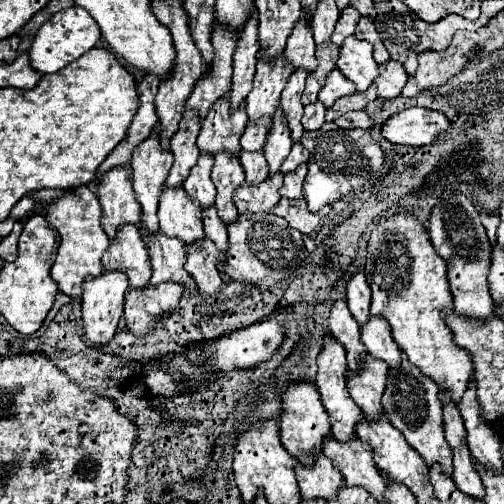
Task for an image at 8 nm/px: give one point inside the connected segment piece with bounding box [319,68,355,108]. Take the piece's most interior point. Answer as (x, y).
(337, 85)

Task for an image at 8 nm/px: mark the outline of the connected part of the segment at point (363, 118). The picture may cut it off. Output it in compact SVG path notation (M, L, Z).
M365 110L345 112L345 116L339 116L339 118L335 120L335 124L341 126L341 128L363 128L363 130L367 130L367 128L373 126L373 122L369 120L369 116L367 116Z

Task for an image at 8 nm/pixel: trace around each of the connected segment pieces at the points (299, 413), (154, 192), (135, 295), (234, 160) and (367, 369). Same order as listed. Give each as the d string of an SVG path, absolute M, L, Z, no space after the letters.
M297 380L297 382L289 382L283 392L281 392L281 444L289 450L291 456L295 456L301 464L311 466L315 460L315 454L321 450L323 438L331 436L331 424L329 424L329 416L321 404L319 392L315 388L315 384L307 382L307 380Z
M153 130L151 136L133 150L131 168L133 168L133 190L137 202L143 208L143 222L147 232L157 232L157 202L165 184L165 176L173 164L169 150L163 150L159 144L159 132Z
M163 282L163 284L147 284L145 288L129 288L125 296L125 322L133 334L147 334L153 330L155 322L161 320L165 314L173 312L179 304L185 286L181 282Z
M219 152L215 156L215 164L213 164L213 182L217 186L217 198L215 198L215 206L219 210L219 216L225 224L237 220L239 212L233 204L233 192L245 182L245 174L239 162L239 156L231 154L231 152Z
M367 354L361 360L361 368L357 368L357 372L349 372L347 376L349 394L355 404L361 406L367 420L375 420L383 414L381 394L385 390L387 368L389 366L385 366L385 362Z

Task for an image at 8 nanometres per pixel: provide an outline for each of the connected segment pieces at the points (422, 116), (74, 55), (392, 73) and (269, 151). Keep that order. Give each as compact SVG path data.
M407 108L381 126L381 136L391 144L401 146L425 146L431 144L439 132L449 128L449 120L439 112L425 108Z
M71 6L67 10L55 12L35 34L31 48L29 48L29 62L31 68L41 74L53 74L61 68L65 68L69 62L77 60L85 52L89 52L93 46L97 46L101 38L101 30L97 22L89 16L89 12L81 6Z
M389 60L385 64L379 66L379 76L375 78L375 86L377 86L377 92L381 98L385 100L391 100L391 98L397 98L403 90L403 86L407 84L407 72L405 68L401 68L399 62L395 60Z
M277 108L275 116L271 118L271 122L273 124L271 124L263 154L265 154L267 162L269 162L269 168L271 168L269 172L277 174L283 158L289 154L289 148L293 146L293 140L291 140L291 132L287 128L287 120L283 118L283 110L281 108Z

